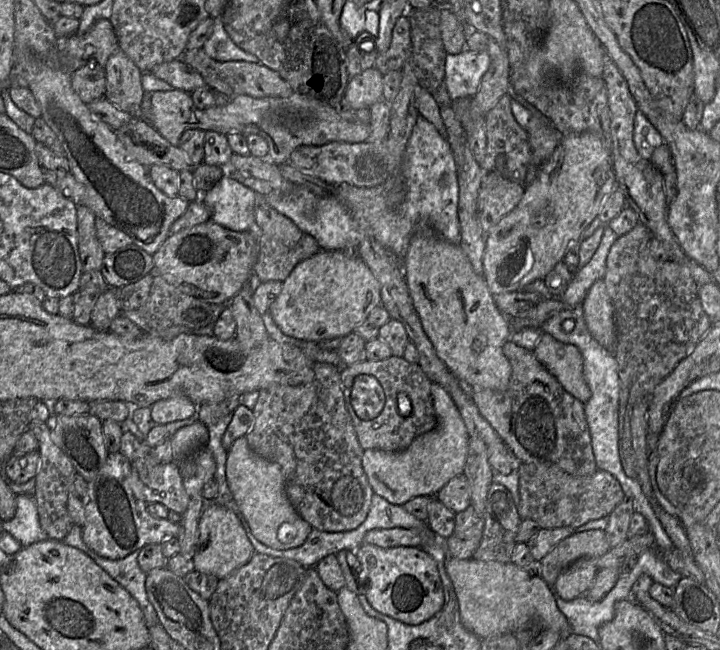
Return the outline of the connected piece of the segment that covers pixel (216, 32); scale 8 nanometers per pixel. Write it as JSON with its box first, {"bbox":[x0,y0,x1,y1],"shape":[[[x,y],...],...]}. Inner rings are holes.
{"bbox":[202,17,260,63],"shape":[[[221,17],[213,19],[212,34],[202,49],[209,57],[220,62],[246,61],[260,63],[260,60],[255,55],[240,49],[231,40],[224,29]]]}

